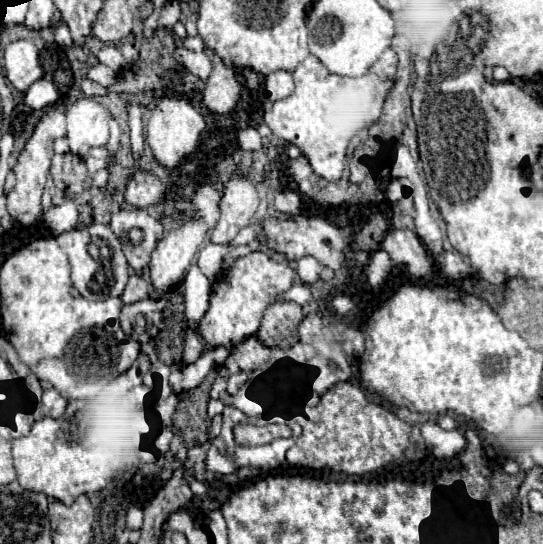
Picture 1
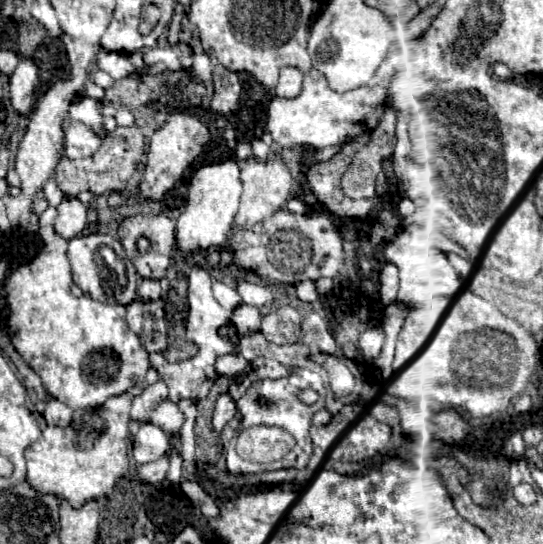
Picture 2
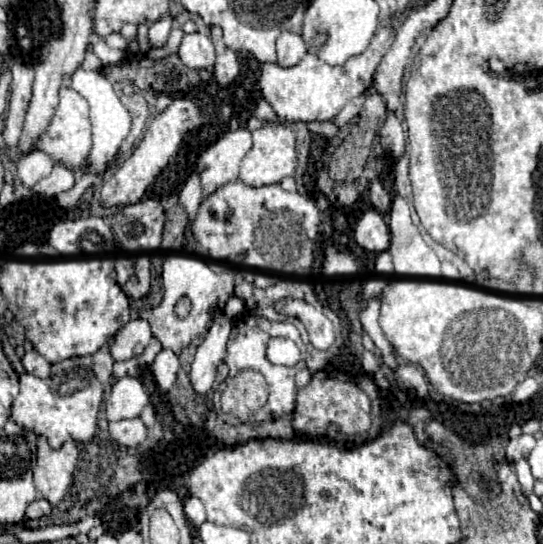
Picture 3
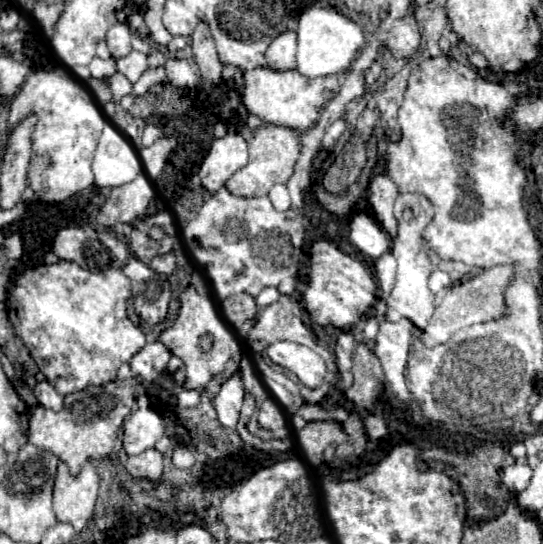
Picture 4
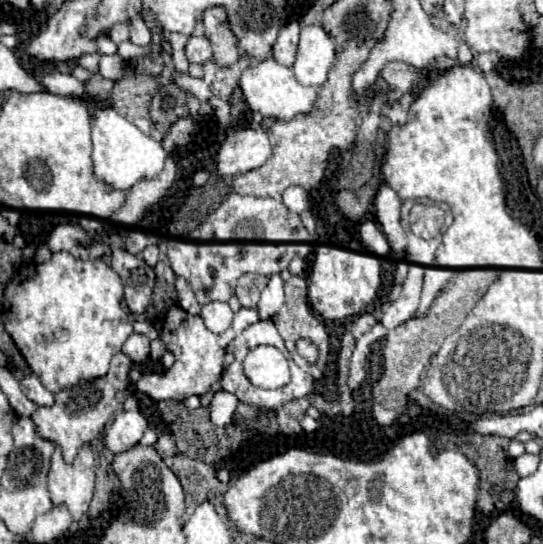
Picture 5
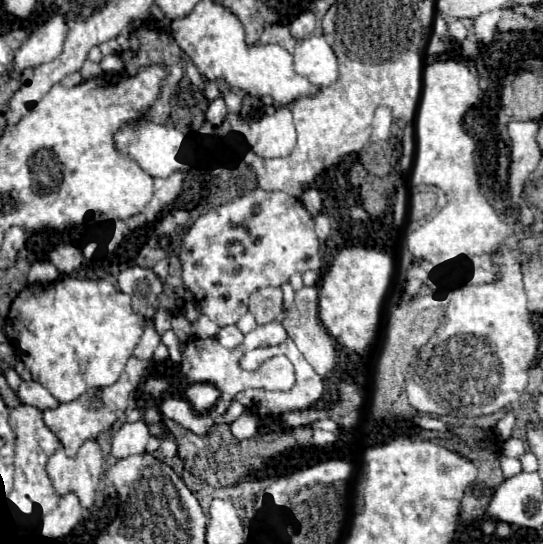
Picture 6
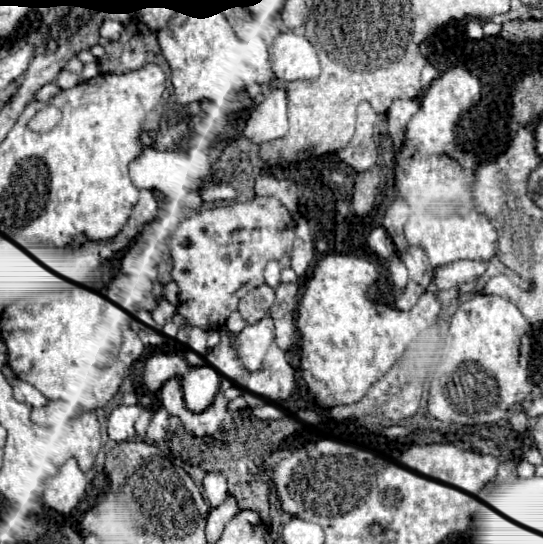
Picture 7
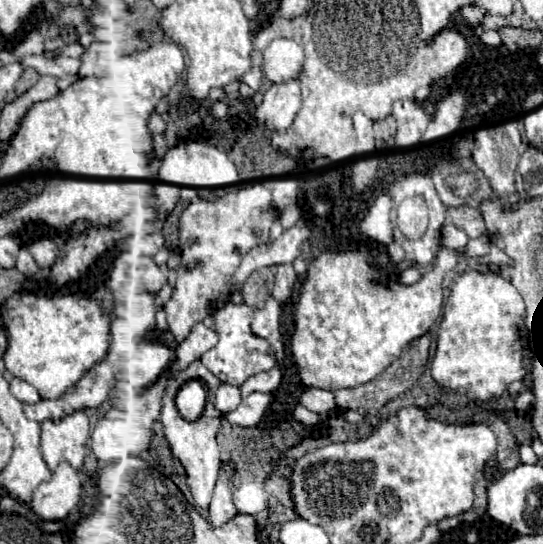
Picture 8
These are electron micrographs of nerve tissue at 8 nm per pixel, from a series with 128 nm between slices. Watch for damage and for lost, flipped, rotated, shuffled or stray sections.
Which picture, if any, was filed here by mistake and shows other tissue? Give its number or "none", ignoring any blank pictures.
none

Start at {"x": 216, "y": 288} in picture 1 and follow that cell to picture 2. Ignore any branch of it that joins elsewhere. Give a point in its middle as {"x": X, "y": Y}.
{"x": 247, "y": 319}

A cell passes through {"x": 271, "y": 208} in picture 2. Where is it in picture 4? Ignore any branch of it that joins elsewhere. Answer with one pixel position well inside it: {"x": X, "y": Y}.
{"x": 275, "y": 150}

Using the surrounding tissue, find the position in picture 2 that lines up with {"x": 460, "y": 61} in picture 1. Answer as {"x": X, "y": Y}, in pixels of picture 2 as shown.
{"x": 464, "y": 60}

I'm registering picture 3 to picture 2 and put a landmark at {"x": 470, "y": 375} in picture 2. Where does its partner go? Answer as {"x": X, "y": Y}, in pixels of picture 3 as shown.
{"x": 471, "y": 362}

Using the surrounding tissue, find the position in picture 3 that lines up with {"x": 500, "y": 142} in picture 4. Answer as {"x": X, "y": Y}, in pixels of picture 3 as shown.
{"x": 507, "y": 138}

